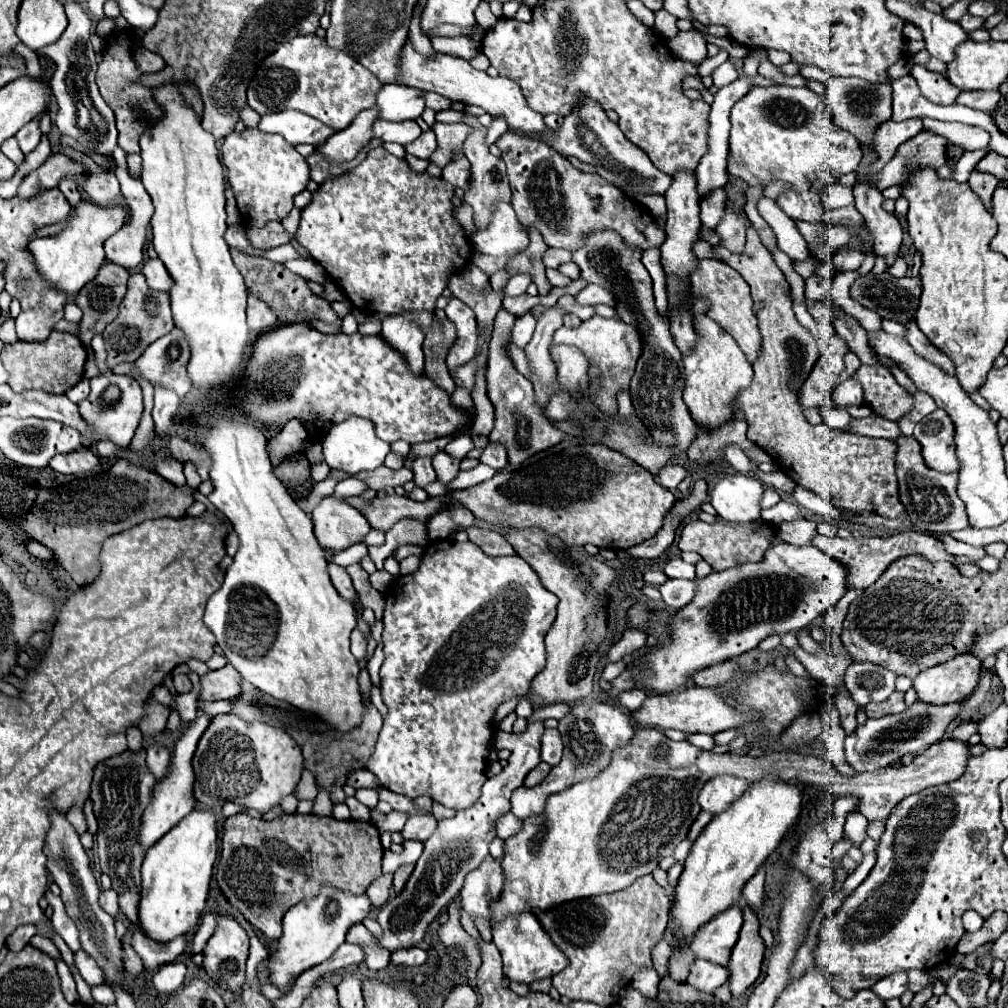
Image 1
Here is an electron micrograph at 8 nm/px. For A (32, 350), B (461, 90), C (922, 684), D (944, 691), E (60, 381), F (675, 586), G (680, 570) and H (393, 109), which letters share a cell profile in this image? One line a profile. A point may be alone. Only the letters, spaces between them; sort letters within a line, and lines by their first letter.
A E
B
C D
F
G
H

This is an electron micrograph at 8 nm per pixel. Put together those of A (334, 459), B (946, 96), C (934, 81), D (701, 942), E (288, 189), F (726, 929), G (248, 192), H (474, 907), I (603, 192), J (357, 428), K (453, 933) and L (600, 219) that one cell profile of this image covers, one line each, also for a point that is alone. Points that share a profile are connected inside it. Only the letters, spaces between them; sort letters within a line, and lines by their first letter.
A J
B C
D F
E G
H
I L
K

